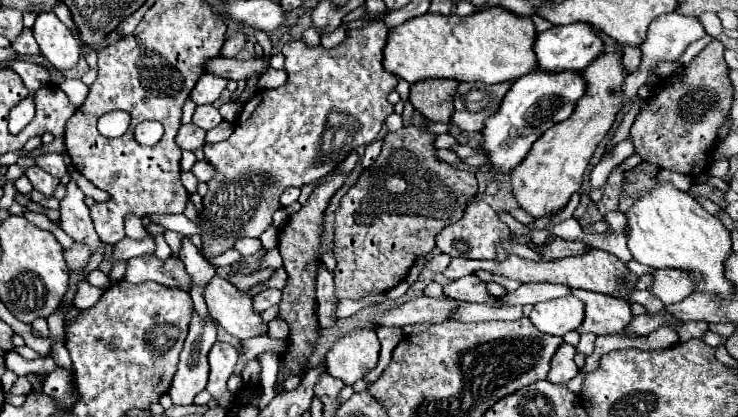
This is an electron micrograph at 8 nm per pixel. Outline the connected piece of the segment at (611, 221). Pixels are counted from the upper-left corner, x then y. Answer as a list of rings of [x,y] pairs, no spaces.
[[[608,212],[604,216],[604,222],[608,222],[606,232],[622,232],[622,234],[626,234],[626,220],[624,220],[622,212]]]

